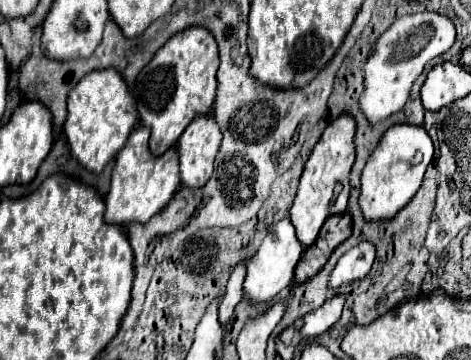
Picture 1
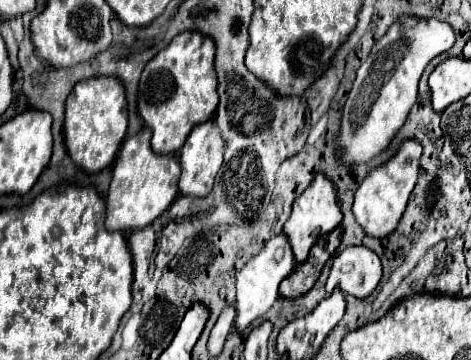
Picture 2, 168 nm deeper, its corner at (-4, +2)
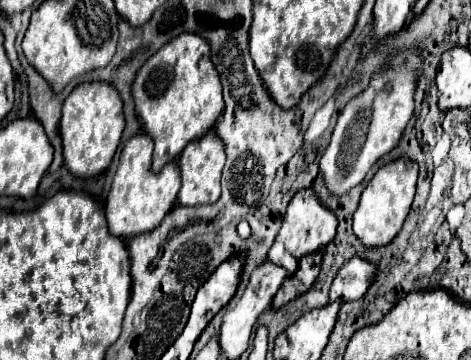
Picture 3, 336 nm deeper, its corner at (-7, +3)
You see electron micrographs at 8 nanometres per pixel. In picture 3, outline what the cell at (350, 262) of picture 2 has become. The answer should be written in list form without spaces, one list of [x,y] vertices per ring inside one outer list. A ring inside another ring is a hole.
[[[352,258],[344,264],[344,268],[338,272],[336,280],[330,288],[330,302],[354,302],[360,300],[368,286],[372,284],[376,276],[376,266],[370,262],[364,262],[362,258]]]

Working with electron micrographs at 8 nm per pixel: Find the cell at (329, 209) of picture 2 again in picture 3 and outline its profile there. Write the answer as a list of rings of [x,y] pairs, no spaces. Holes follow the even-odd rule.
[[[300,190],[292,202],[288,204],[288,210],[286,210],[286,216],[282,220],[282,228],[268,252],[268,260],[272,264],[278,264],[282,268],[286,268],[288,274],[294,274],[296,272],[296,264],[300,262],[302,256],[306,254],[312,254],[316,250],[320,250],[324,244],[328,244],[336,234],[336,216],[334,212],[326,210],[318,198],[314,196],[312,190]]]

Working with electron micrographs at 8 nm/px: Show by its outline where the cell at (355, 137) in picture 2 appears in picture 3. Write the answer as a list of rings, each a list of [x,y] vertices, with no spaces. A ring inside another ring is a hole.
[[[402,52],[392,58],[388,70],[374,76],[370,88],[348,102],[332,132],[332,140],[320,158],[320,172],[332,196],[342,196],[364,180],[368,170],[392,148],[398,146],[406,124],[414,114],[414,90],[422,58],[416,52]]]

